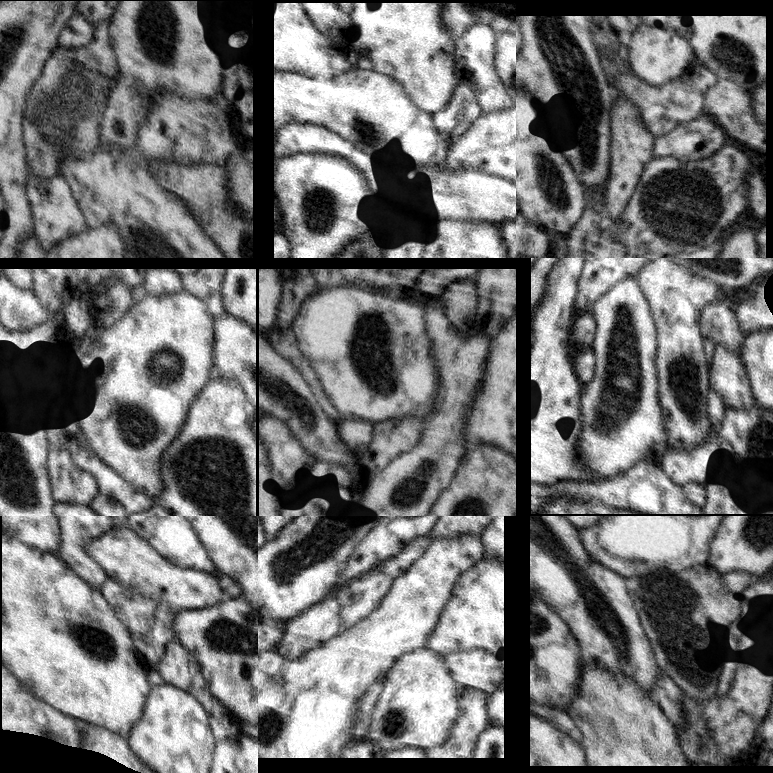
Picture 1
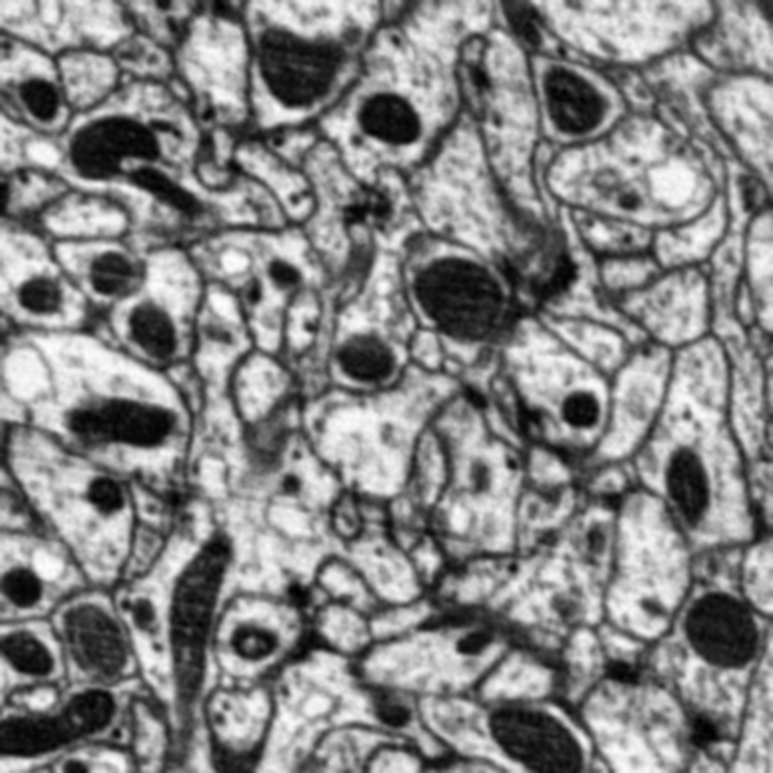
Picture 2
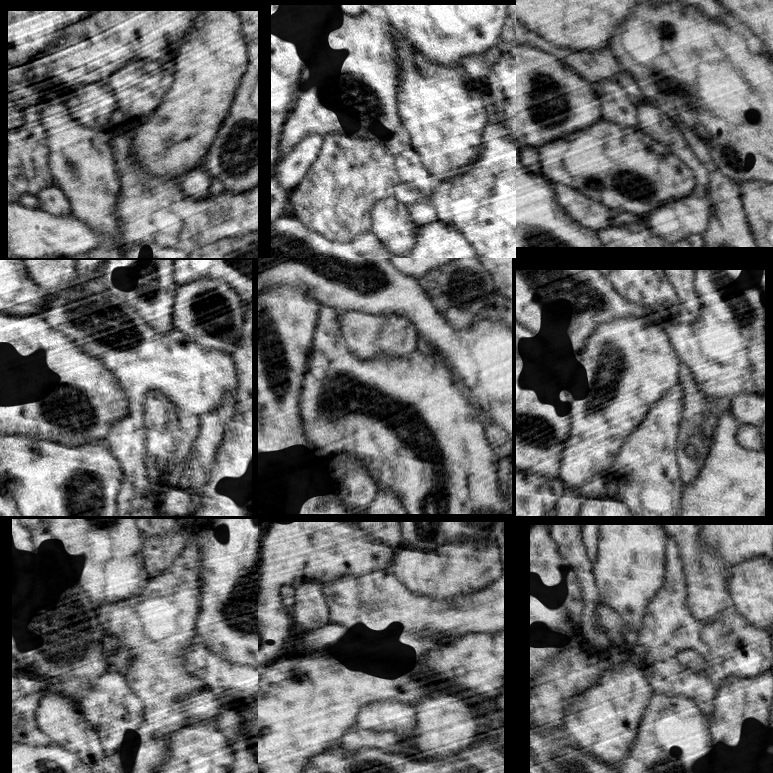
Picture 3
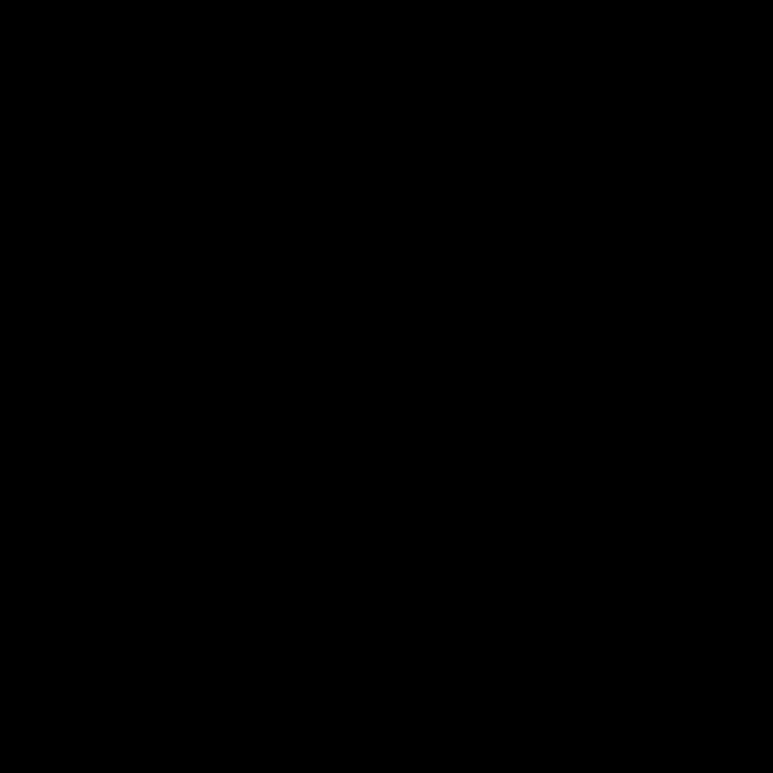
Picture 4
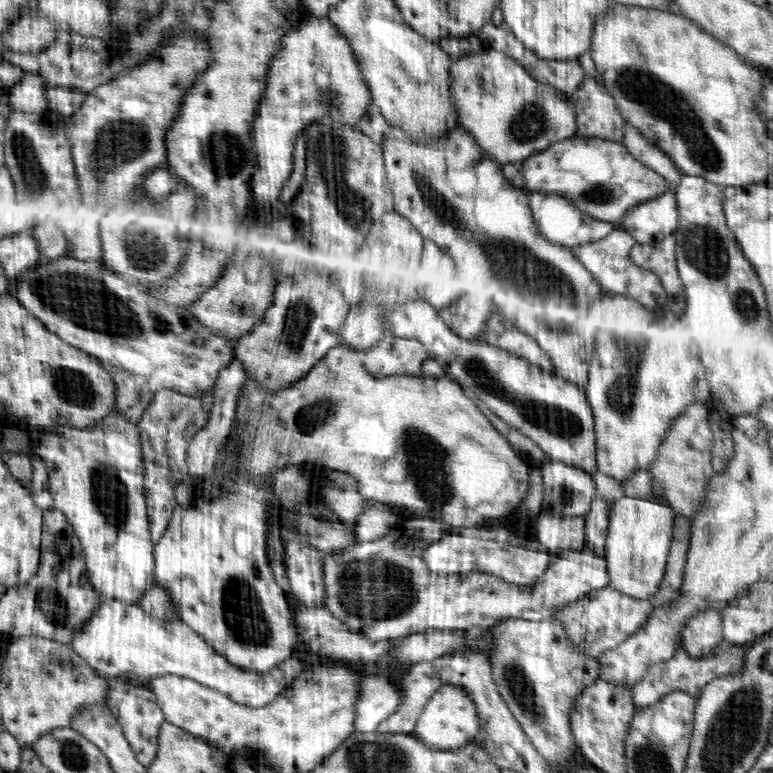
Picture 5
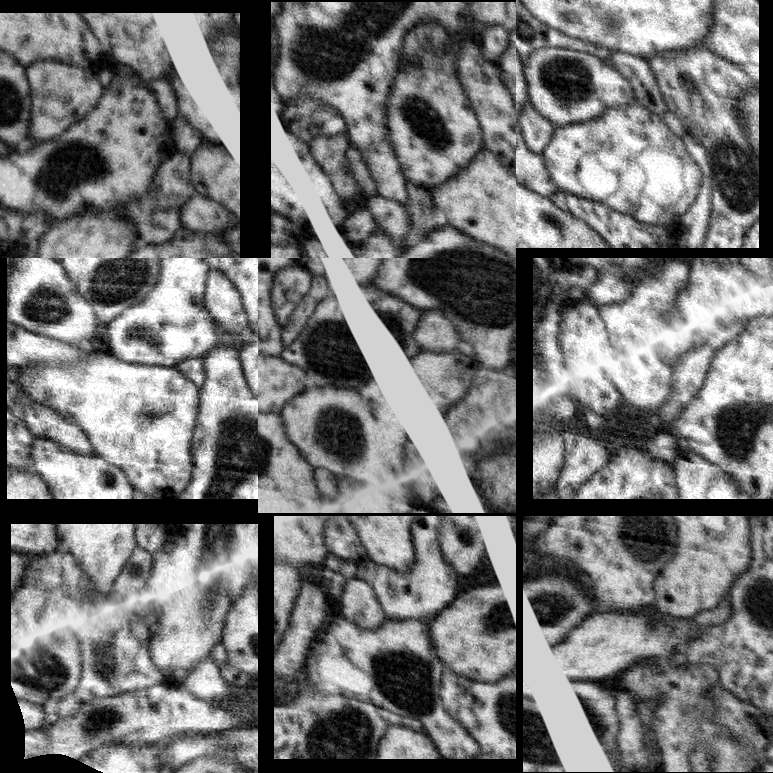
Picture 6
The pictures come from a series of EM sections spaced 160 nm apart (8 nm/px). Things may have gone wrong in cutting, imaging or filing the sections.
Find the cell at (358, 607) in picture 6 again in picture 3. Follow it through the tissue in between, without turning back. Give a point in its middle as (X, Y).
(311, 610)

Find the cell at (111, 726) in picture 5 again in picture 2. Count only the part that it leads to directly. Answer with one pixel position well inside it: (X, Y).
(40, 699)

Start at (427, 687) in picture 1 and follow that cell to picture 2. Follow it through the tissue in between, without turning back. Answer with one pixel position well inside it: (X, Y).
(652, 577)

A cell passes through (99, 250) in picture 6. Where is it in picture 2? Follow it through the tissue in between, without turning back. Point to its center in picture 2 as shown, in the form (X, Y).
(76, 216)

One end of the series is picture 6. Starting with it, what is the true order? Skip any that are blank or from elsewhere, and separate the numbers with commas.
6, 2, 3, 5, 1

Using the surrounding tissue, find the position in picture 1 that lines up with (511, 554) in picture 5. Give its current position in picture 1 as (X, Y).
(566, 222)

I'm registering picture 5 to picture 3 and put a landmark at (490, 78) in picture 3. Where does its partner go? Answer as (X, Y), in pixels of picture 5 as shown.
(482, 70)

